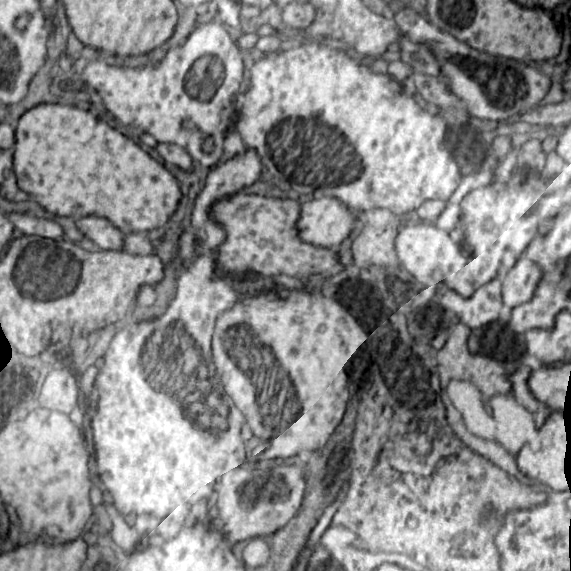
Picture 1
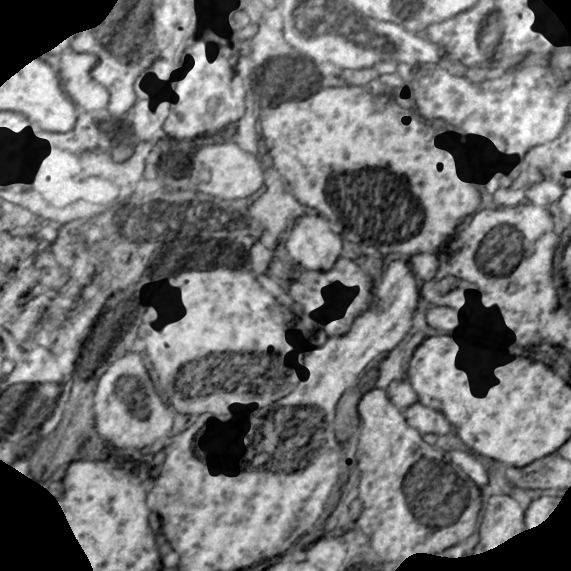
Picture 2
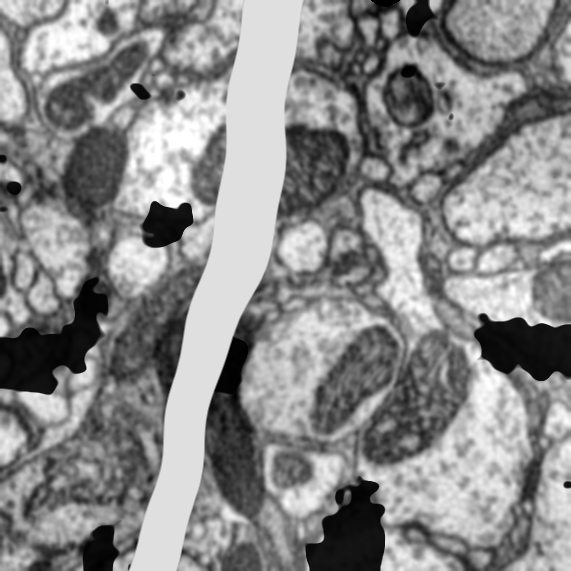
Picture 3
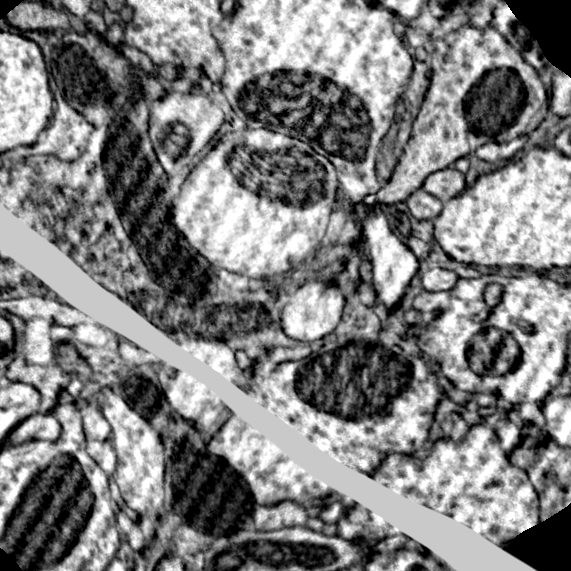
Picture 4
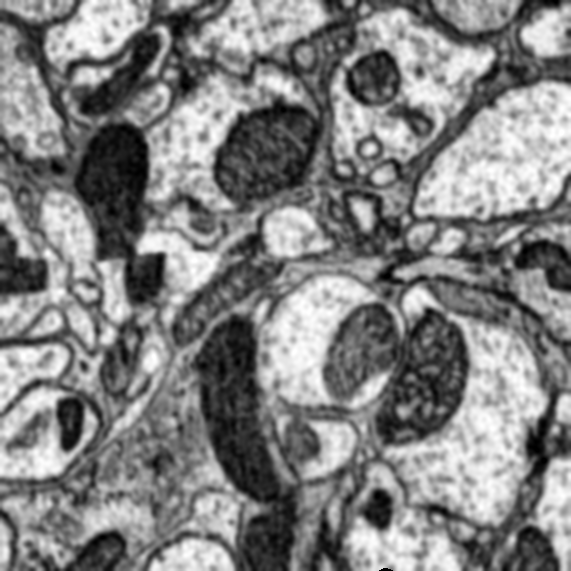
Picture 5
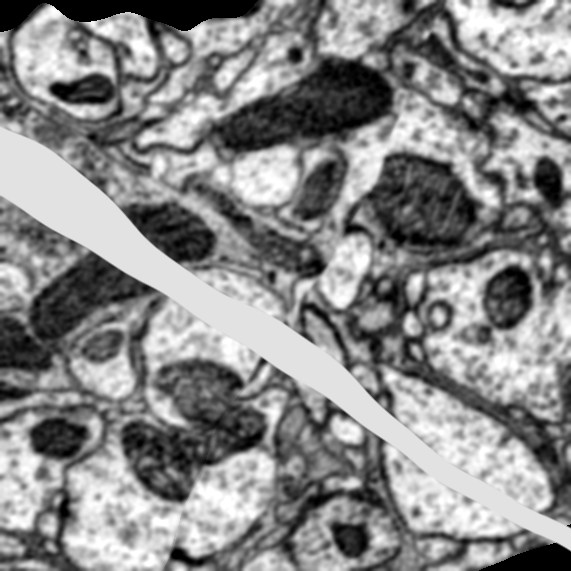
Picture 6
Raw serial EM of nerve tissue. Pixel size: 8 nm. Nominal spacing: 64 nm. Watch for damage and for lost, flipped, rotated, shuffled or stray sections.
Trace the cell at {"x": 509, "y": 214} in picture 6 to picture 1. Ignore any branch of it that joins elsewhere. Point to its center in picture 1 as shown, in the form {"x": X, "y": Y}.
{"x": 300, "y": 16}

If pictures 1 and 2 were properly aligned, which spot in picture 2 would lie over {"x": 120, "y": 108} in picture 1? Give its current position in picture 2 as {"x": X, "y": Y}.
{"x": 525, "y": 335}

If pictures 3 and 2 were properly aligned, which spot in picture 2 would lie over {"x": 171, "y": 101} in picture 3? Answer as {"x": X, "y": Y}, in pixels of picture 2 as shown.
{"x": 380, "y": 107}

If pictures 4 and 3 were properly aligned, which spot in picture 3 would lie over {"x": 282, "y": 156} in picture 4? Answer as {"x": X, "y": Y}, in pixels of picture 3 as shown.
{"x": 373, "y": 385}

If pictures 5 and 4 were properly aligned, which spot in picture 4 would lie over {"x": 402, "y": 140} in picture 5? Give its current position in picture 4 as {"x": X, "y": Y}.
{"x": 468, "y": 292}

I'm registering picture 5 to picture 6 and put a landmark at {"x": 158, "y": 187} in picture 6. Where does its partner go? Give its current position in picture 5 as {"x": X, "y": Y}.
{"x": 179, "y": 368}

